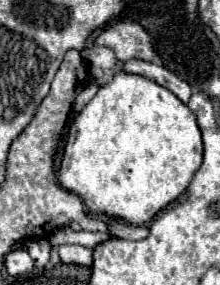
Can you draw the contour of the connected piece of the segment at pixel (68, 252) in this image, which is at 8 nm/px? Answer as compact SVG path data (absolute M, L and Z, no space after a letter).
M58 246L60 260L66 264L92 266L92 250L84 246Z

